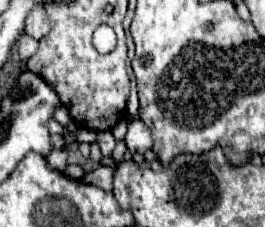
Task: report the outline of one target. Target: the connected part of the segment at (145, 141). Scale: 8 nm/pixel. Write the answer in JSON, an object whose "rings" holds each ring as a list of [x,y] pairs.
{"rings":[[[135,118],[129,122],[129,130],[125,136],[125,144],[131,152],[147,152],[153,148],[153,136],[151,130],[143,124],[141,118]]]}

